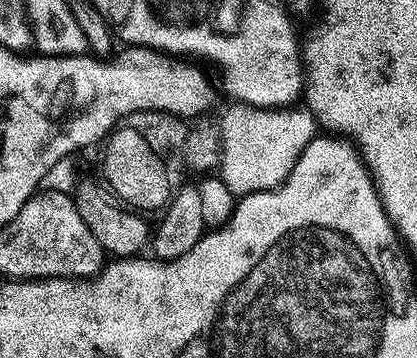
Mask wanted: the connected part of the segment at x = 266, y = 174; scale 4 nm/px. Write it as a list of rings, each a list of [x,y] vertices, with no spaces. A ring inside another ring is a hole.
[[[231,104],[221,121],[223,153],[217,167],[221,179],[235,196],[256,194],[283,185],[301,152],[317,134],[315,115],[306,108],[264,108]]]

